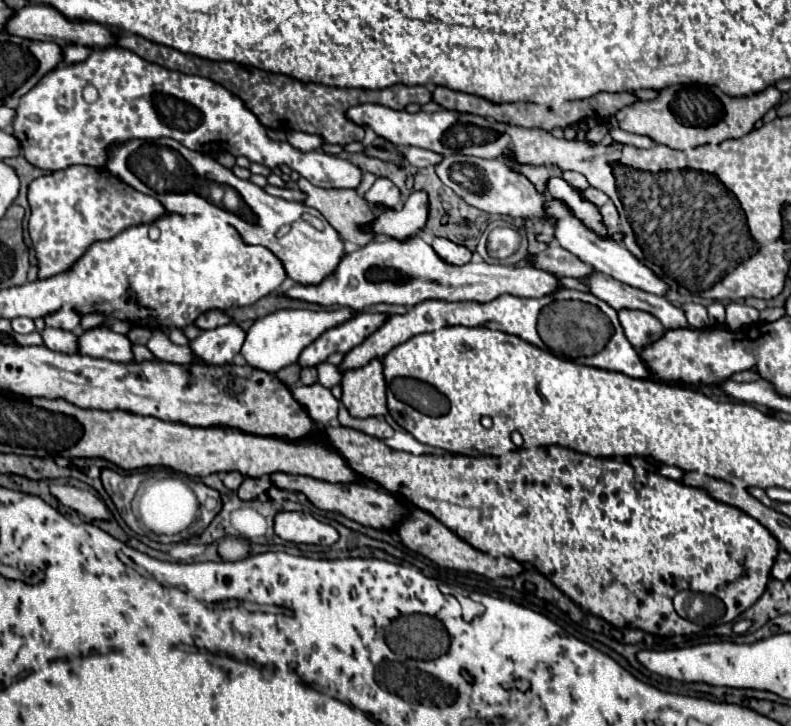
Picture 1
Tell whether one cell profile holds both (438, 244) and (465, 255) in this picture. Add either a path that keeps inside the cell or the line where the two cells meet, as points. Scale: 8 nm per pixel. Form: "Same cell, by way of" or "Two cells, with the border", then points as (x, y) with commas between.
Same cell, by way of (452, 254)

